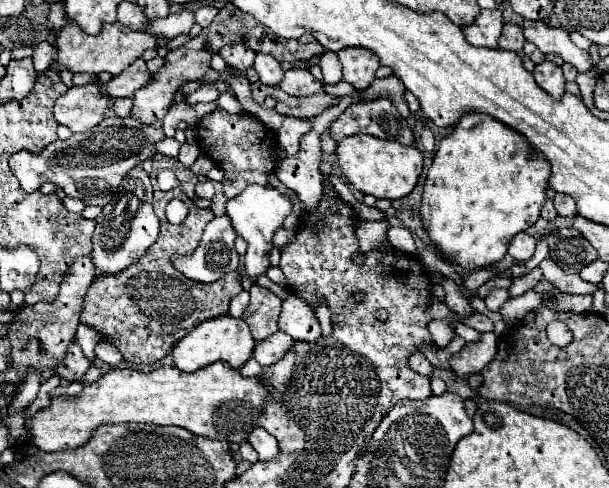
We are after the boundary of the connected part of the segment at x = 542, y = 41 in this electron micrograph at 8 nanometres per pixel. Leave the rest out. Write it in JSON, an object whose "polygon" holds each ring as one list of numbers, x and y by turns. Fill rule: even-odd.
{"polygon":[[522,21,522,33,526,41,534,43,542,53,554,53,560,55,566,63,572,63,578,71,588,71,592,67,592,59,588,51,578,49,570,37,568,31,558,27,546,27,544,21]]}

